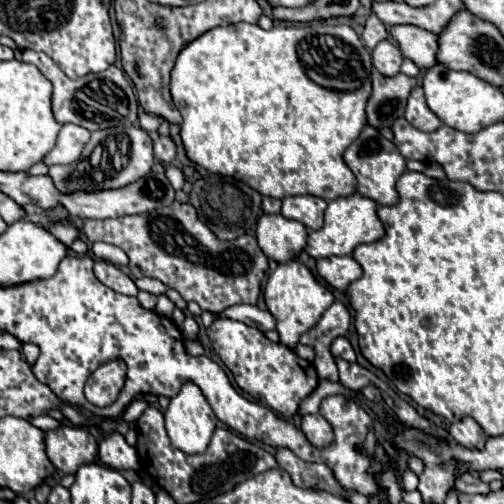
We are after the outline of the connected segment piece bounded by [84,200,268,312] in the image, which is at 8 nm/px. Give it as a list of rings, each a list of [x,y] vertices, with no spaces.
[[[174,200],[168,208],[158,208],[138,216],[112,220],[86,220],[84,232],[90,242],[108,242],[122,248],[130,258],[130,274],[134,278],[150,276],[166,288],[174,288],[190,302],[198,302],[202,310],[222,312],[234,304],[256,304],[262,280],[268,272],[268,258],[258,248],[254,236],[236,240],[220,240],[196,214],[192,204]]]

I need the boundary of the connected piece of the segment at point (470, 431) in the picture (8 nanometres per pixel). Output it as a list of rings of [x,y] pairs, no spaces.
[[[464,416],[462,420],[458,422],[452,422],[450,426],[450,436],[466,446],[466,448],[476,448],[476,450],[482,450],[484,448],[484,442],[486,442],[486,436],[482,432],[482,428],[476,424],[474,418],[470,416]]]

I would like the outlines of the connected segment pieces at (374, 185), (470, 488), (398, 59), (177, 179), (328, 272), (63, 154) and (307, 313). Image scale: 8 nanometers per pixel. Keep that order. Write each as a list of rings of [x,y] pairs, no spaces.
[[[364,126],[360,136],[346,148],[344,152],[344,162],[348,164],[348,168],[354,172],[358,186],[356,186],[356,194],[374,200],[380,206],[394,206],[398,202],[398,192],[394,188],[398,176],[406,170],[406,160],[400,156],[398,148],[386,140],[376,128],[372,126]]]
[[[462,472],[454,478],[454,486],[458,492],[466,492],[466,494],[486,494],[490,490],[488,484],[484,484],[480,478],[472,476],[470,472]]]
[[[382,40],[372,50],[372,64],[384,76],[396,76],[400,72],[402,60],[404,60],[404,56],[402,56],[400,48],[390,40]]]
[[[169,164],[165,168],[165,174],[175,190],[180,190],[183,188],[185,177],[178,167],[173,164]]]
[[[330,256],[316,260],[316,272],[328,286],[344,290],[350,282],[362,276],[360,264],[352,256]]]
[[[64,124],[56,146],[46,154],[44,164],[72,164],[80,158],[84,144],[88,142],[90,132],[76,124]]]
[[[284,262],[280,264],[268,278],[264,288],[264,302],[270,314],[276,318],[276,330],[280,334],[280,342],[288,348],[294,348],[298,344],[298,338],[308,332],[324,314],[324,310],[334,302],[332,292],[322,286],[312,272],[302,262]]]

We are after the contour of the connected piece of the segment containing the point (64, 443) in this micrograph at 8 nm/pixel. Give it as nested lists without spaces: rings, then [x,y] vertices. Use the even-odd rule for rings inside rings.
[[[72,426],[48,430],[44,444],[50,462],[62,474],[76,474],[78,466],[94,462],[98,452],[98,444],[96,440],[90,440],[88,432]]]

